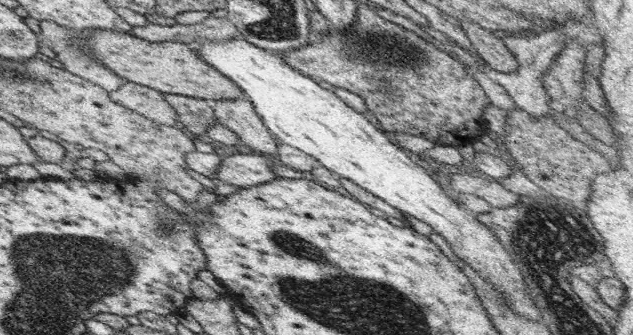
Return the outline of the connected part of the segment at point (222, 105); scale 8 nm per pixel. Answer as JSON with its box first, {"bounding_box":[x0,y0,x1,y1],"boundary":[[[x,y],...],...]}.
{"bounding_box":[211,99,277,155],"boundary":[[[249,99],[215,100],[211,106],[217,122],[237,134],[244,150],[263,155],[277,154],[275,134],[263,123]]]}

